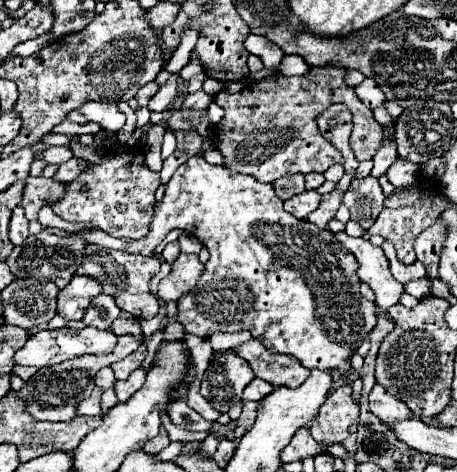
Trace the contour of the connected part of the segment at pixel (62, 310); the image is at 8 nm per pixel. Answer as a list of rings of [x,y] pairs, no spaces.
[[[74,275],[72,281],[58,291],[58,315],[62,315],[66,321],[82,319],[84,309],[88,307],[92,297],[100,293],[102,289],[92,277]]]

